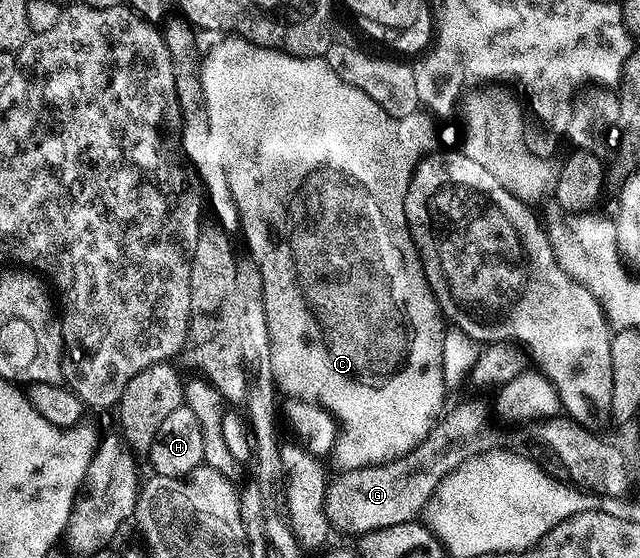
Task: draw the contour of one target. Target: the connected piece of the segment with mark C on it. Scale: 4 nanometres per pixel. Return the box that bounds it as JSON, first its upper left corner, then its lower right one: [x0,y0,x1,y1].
[199,37,447,470]

